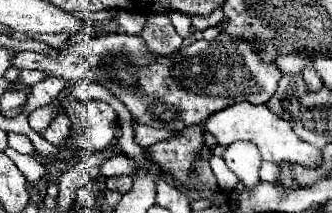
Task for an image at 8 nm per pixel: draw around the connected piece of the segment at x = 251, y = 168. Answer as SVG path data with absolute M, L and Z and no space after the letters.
M235 141L231 143L225 153L223 159L227 163L227 167L239 177L239 181L247 187L257 185L259 179L259 165L261 165L261 155L257 151L257 147L249 141Z

